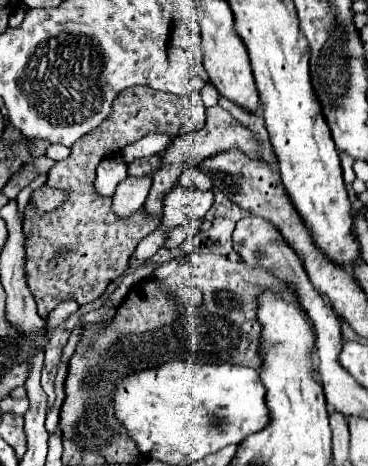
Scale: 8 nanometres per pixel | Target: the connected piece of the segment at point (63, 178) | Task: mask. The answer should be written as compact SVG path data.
M128 88L114 100L112 114L94 128L94 132L76 140L66 160L52 166L48 172L48 186L64 190L66 202L52 212L38 212L34 204L30 204L30 214L24 218L26 274L40 316L48 316L62 300L72 298L80 306L98 300L106 292L106 286L128 270L138 242L162 224L162 216L150 216L144 208L128 218L118 218L112 212L112 198L100 196L94 190L100 160L118 154L146 134L168 132L176 136L178 130L178 96L152 88Z

